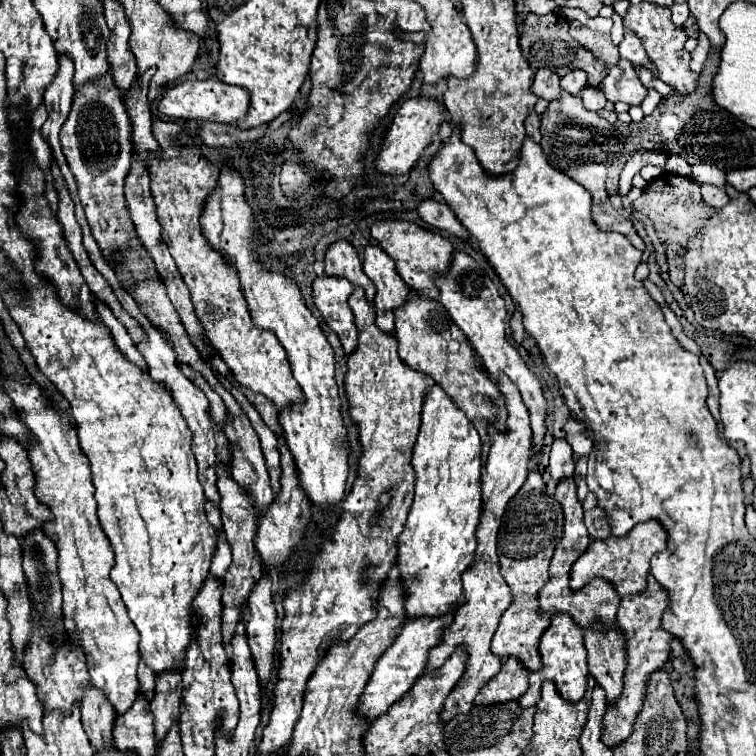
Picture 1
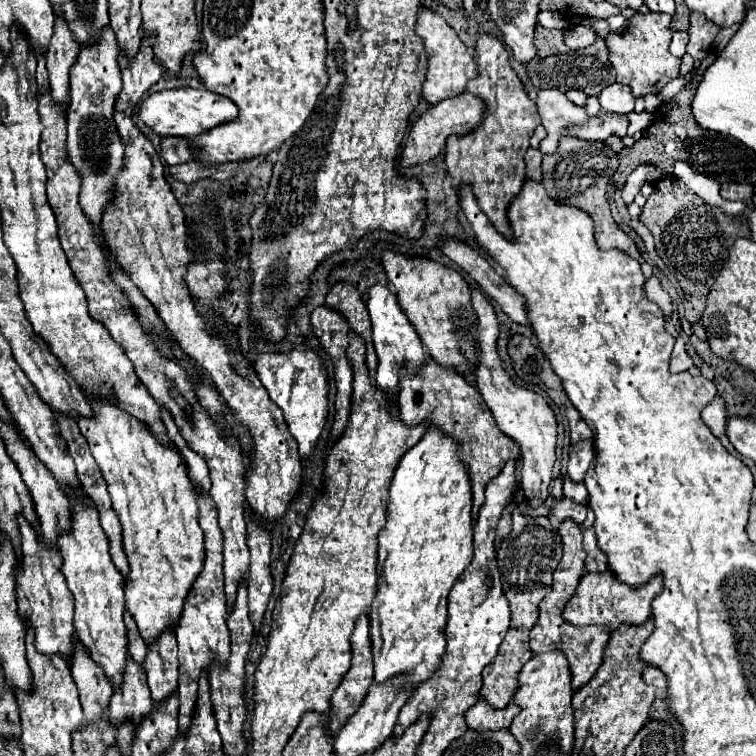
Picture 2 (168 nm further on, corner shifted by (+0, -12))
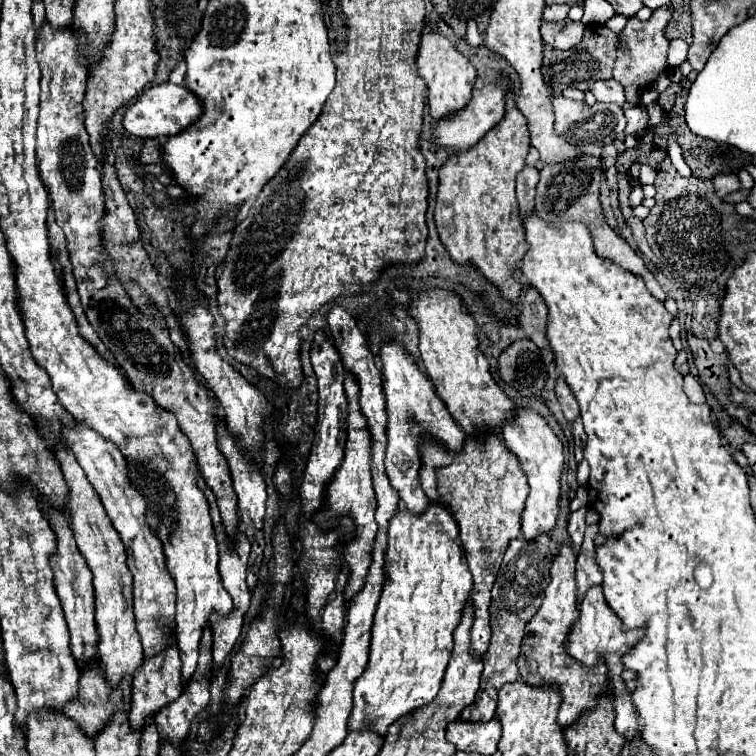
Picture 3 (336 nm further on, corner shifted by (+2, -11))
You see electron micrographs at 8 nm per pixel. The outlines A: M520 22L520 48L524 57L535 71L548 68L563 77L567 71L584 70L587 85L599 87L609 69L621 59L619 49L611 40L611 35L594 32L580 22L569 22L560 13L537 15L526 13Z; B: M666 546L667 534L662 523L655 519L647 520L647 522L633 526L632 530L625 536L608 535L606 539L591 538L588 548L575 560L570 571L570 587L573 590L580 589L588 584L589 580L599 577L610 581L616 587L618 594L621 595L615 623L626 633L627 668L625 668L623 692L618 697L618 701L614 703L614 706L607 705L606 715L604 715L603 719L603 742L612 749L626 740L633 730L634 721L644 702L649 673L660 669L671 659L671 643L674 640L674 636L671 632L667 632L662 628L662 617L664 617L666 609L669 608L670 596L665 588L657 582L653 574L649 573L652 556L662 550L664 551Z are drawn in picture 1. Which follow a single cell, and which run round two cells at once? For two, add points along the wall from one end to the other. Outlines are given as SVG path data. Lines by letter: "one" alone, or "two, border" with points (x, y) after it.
A: two, border (569, 22), (569, 35), (608, 69)
B: two, border (649, 573), (646, 576), (646, 585), (642, 590), (635, 593), (625, 593), (621, 596)

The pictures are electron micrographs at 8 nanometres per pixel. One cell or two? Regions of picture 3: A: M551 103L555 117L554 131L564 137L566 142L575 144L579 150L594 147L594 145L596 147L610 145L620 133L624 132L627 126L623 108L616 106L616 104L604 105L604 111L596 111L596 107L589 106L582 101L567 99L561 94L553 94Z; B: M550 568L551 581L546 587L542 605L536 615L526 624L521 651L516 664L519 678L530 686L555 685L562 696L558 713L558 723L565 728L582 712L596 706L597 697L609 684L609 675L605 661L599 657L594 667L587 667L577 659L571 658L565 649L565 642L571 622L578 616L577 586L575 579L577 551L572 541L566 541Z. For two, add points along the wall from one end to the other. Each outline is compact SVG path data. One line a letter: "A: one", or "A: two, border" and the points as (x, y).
A: one
B: one

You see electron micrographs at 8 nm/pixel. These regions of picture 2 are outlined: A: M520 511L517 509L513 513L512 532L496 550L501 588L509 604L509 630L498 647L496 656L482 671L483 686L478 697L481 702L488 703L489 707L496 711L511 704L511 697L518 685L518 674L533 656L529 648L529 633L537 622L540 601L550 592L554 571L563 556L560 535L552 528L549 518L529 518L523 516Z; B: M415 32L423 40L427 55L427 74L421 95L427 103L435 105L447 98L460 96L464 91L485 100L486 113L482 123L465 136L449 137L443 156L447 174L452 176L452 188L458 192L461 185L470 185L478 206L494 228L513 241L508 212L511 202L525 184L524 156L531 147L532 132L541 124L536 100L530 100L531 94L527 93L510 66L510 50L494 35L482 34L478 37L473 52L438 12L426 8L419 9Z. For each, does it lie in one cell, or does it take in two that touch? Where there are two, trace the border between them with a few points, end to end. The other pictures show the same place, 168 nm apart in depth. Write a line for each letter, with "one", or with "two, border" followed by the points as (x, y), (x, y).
A: one
B: two, border (474, 52), (476, 76), (466, 84), (466, 90)

